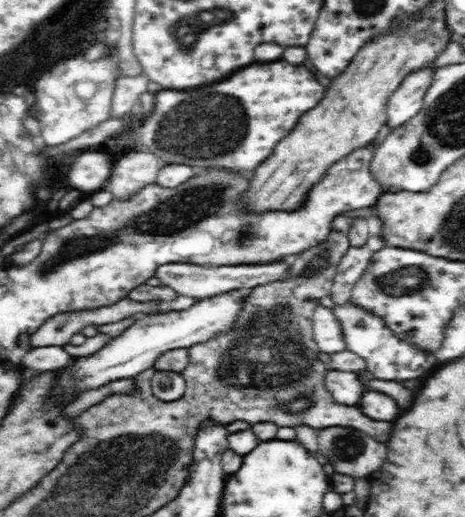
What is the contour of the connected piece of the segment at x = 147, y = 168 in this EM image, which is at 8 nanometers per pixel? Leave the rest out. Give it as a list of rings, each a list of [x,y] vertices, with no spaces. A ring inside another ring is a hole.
[[[140,150],[125,151],[115,162],[105,189],[112,193],[116,201],[128,201],[145,185],[156,181],[156,175],[162,166],[164,163],[153,153]]]

